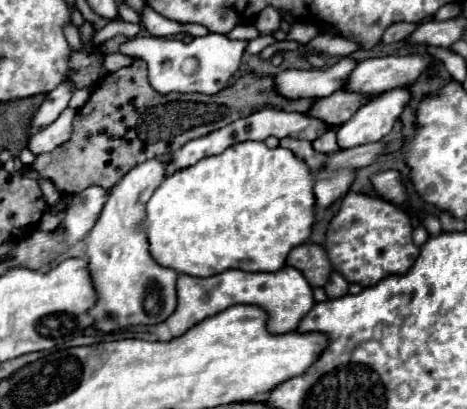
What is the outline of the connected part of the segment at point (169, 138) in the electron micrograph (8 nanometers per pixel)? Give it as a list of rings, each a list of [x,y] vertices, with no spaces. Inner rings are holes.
[[[136,59],[132,65],[122,67],[120,71],[112,73],[106,81],[102,81],[96,91],[90,95],[88,103],[78,109],[76,117],[74,117],[74,133],[72,139],[66,141],[64,145],[56,147],[50,153],[38,155],[34,167],[48,179],[54,181],[54,185],[64,191],[64,193],[80,193],[92,185],[100,185],[102,189],[110,189],[114,187],[134,165],[152,159],[152,157],[160,157],[166,153],[172,153],[180,147],[184,147],[190,139],[200,139],[206,137],[208,133],[222,129],[224,125],[230,125],[232,121],[240,119],[240,117],[248,117],[264,107],[276,107],[276,109],[284,109],[284,111],[302,111],[306,113],[312,103],[316,101],[316,97],[302,97],[302,99],[286,99],[276,91],[276,83],[274,83],[274,75],[258,75],[258,73],[246,73],[244,77],[240,77],[234,85],[214,93],[214,95],[204,95],[204,93],[168,93],[162,95],[158,91],[154,91],[148,83],[148,71],[144,61]]]

